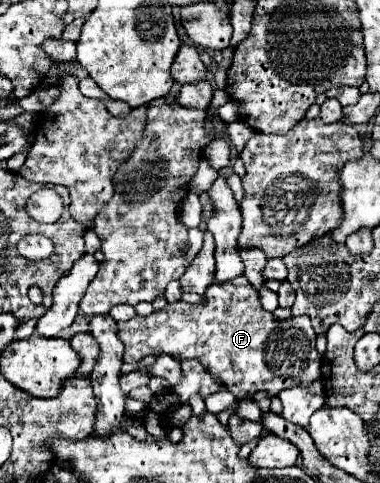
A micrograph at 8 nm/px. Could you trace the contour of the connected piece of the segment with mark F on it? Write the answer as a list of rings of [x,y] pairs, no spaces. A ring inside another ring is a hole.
[[[243,275],[231,279],[231,283],[213,283],[207,289],[207,303],[189,305],[177,301],[147,317],[135,315],[129,321],[121,321],[117,323],[117,335],[125,345],[125,363],[137,363],[141,357],[161,353],[175,355],[179,361],[199,359],[237,399],[257,391],[267,391],[275,397],[287,387],[307,385],[321,377],[321,357],[315,349],[311,319],[275,319],[273,313],[261,307],[255,287]]]

